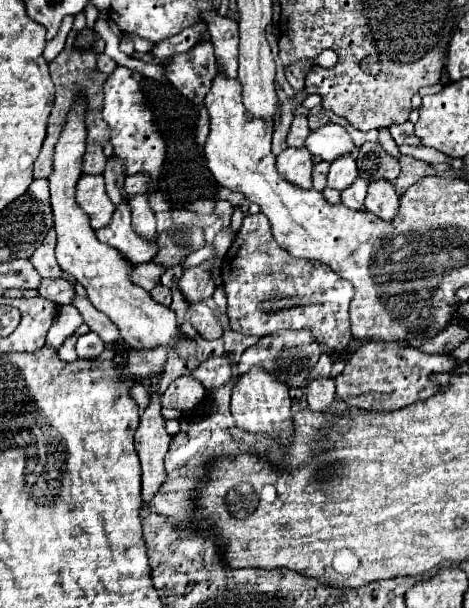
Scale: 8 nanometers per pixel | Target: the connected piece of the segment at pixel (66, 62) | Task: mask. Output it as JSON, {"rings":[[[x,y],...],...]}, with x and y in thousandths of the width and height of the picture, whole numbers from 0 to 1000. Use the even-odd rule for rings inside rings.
{"rings":[[[141,76],[111,102],[107,102],[107,125],[111,135],[119,141],[119,164],[115,164],[115,178],[111,188],[102,194],[102,224],[94,230],[90,250],[81,257],[81,263],[72,266],[72,293],[102,293],[111,283],[111,253],[115,253],[115,237],[141,204],[141,188],[149,181],[149,174],[158,171],[162,161],[162,148],[179,148],[183,168],[188,168],[188,184],[183,184],[183,211],[188,211],[188,250],[183,257],[200,257],[205,260],[205,240],[222,240],[226,230],[235,227],[235,214],[230,204],[217,197],[217,164],[222,164],[222,135],[230,132],[230,122],[217,122],[209,115],[209,102],[205,102],[205,89],[200,86],[171,86],[158,76]],[[200,240],[200,243],[196,243]]]}

